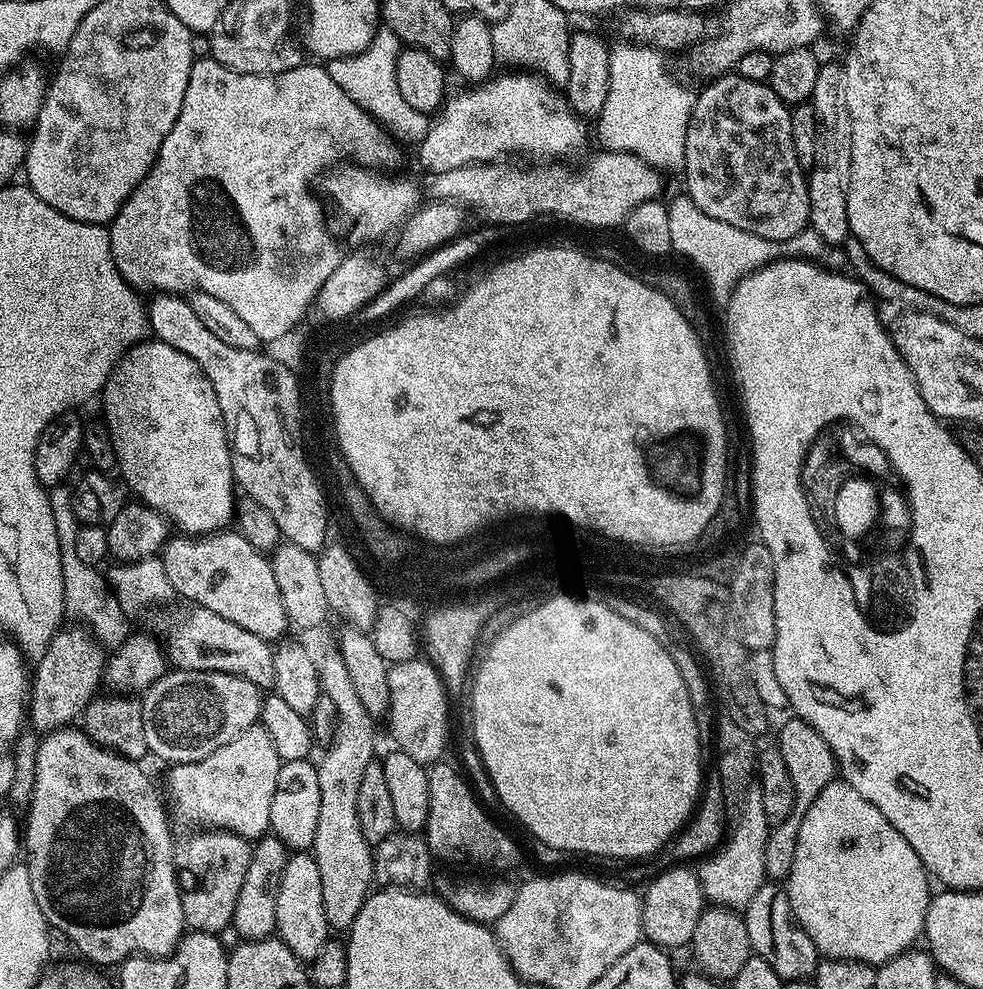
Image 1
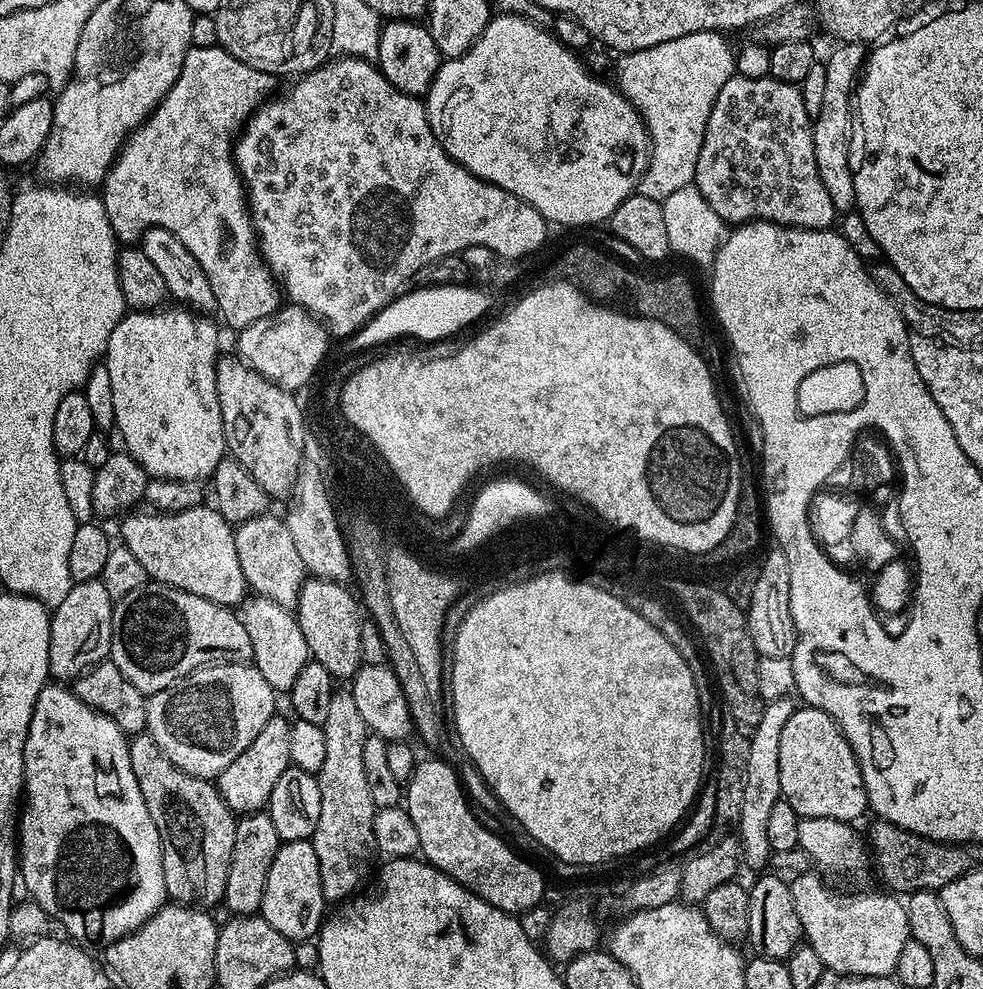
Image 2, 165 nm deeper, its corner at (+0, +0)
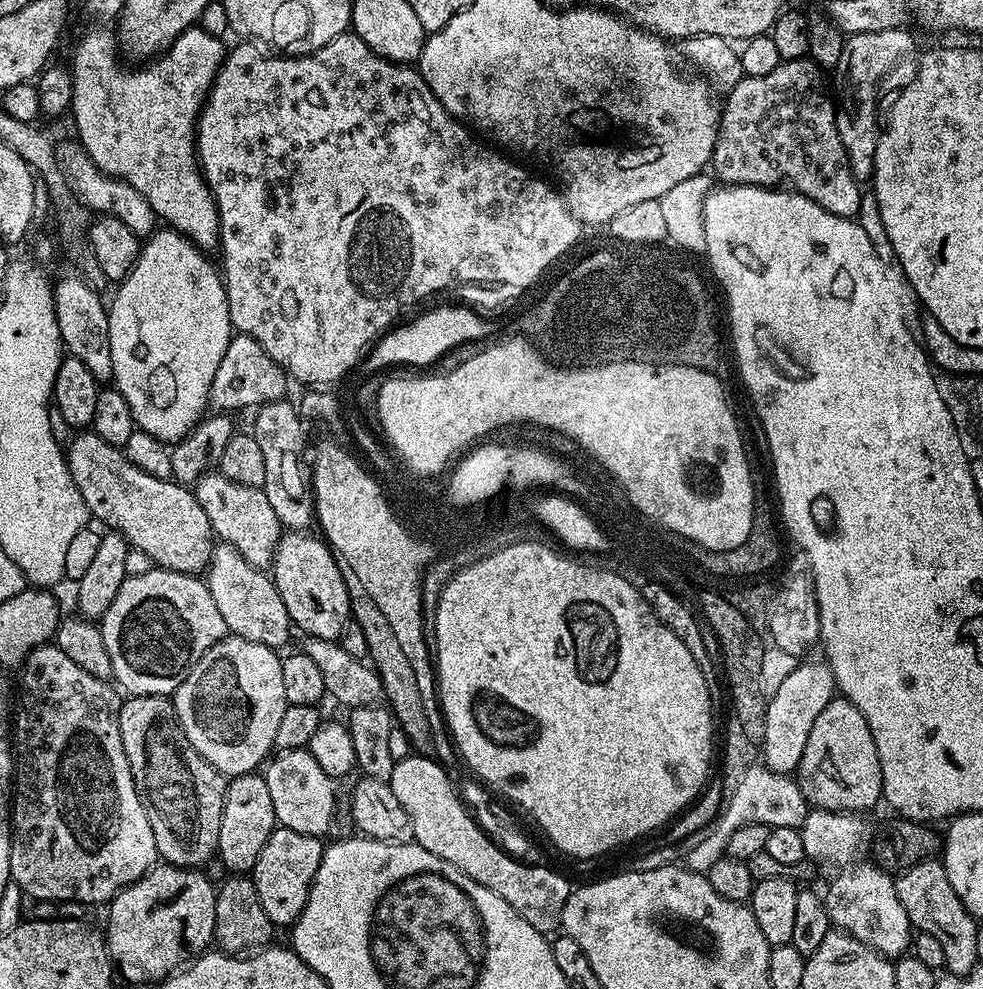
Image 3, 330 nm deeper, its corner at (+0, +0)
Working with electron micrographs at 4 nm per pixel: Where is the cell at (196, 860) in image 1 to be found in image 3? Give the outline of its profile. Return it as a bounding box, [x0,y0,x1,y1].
[120,696,228,869]

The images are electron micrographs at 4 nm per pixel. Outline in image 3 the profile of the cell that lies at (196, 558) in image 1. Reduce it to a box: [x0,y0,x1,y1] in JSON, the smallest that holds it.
[66,430,214,576]

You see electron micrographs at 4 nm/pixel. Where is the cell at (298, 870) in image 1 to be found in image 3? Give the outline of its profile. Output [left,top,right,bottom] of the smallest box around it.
[250,826,325,926]

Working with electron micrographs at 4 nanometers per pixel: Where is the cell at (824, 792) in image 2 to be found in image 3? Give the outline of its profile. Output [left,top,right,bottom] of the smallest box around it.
[796,698,881,814]

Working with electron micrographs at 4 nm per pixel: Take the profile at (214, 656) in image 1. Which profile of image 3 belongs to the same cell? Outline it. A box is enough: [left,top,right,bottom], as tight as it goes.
[99,566,229,697]

